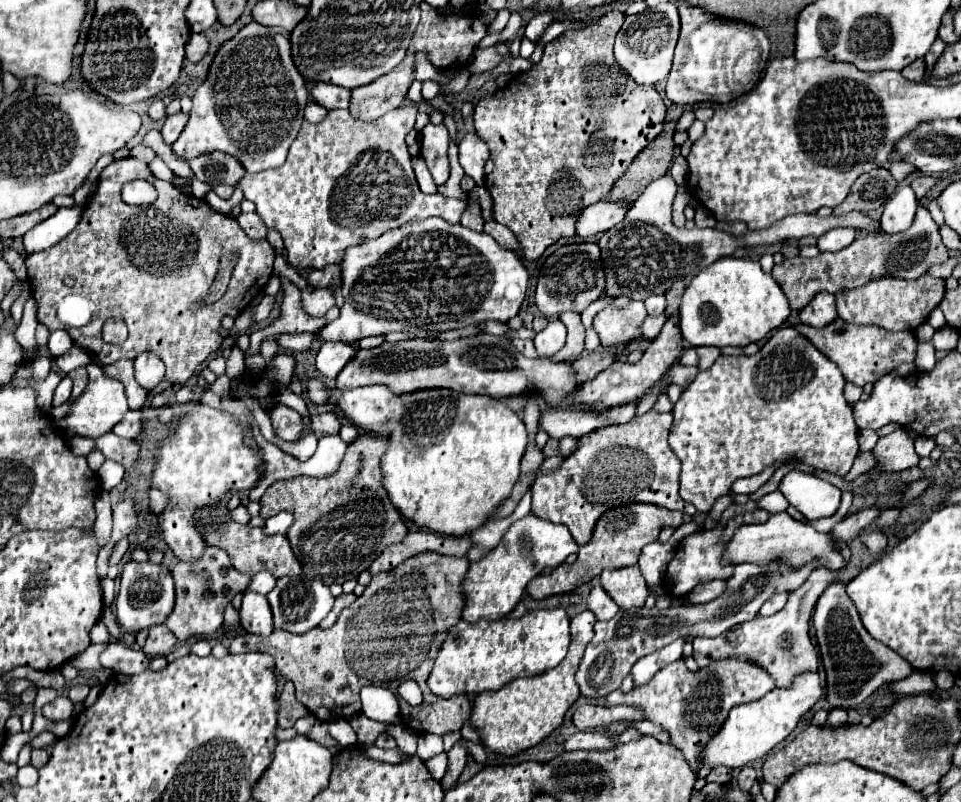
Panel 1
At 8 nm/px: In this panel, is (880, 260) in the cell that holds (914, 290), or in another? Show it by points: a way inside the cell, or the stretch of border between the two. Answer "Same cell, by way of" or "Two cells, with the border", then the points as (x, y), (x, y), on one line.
Two cells, with the border (835, 295), (840, 290), (857, 290), (867, 285), (867, 283), (873, 282), (875, 279), (895, 278), (914, 281), (928, 274)

